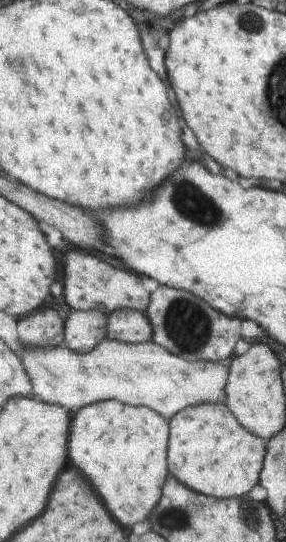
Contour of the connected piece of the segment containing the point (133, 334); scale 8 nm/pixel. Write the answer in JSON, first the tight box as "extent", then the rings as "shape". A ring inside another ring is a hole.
{"extent":[106,309,153,344],"shape":[[[119,309],[108,314],[106,337],[124,343],[141,344],[152,340],[153,331],[145,314]]]}

